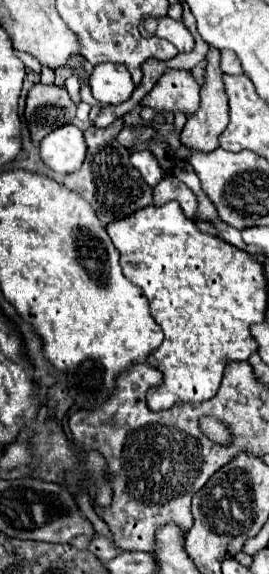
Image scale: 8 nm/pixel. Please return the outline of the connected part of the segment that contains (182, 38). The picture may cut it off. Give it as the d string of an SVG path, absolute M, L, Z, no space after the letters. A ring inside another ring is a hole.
M168 16L158 18L158 28L156 28L154 34L148 34L148 32L144 30L144 26L140 26L140 32L142 32L144 36L164 38L164 40L172 42L172 44L178 48L178 52L184 52L184 54L188 54L188 52L194 48L194 36L190 34L190 30L188 30L182 22L176 22L176 20L168 18Z

